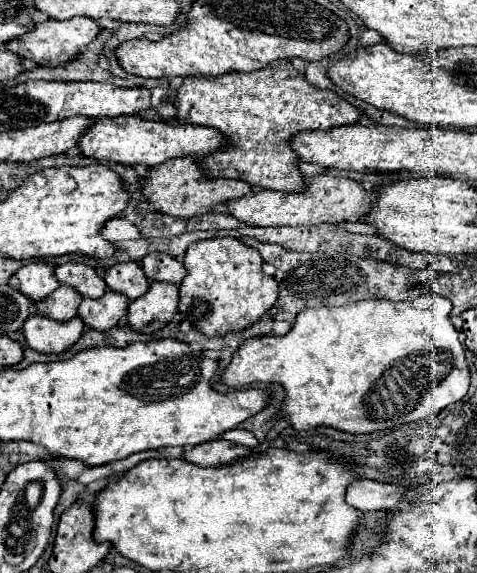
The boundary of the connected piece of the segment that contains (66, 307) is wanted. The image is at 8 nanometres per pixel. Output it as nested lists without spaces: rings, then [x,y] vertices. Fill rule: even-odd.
[[[58,286],[50,296],[36,302],[36,312],[40,316],[64,322],[64,320],[70,320],[76,316],[80,300],[82,300],[82,296],[76,290],[72,290],[68,286]]]

